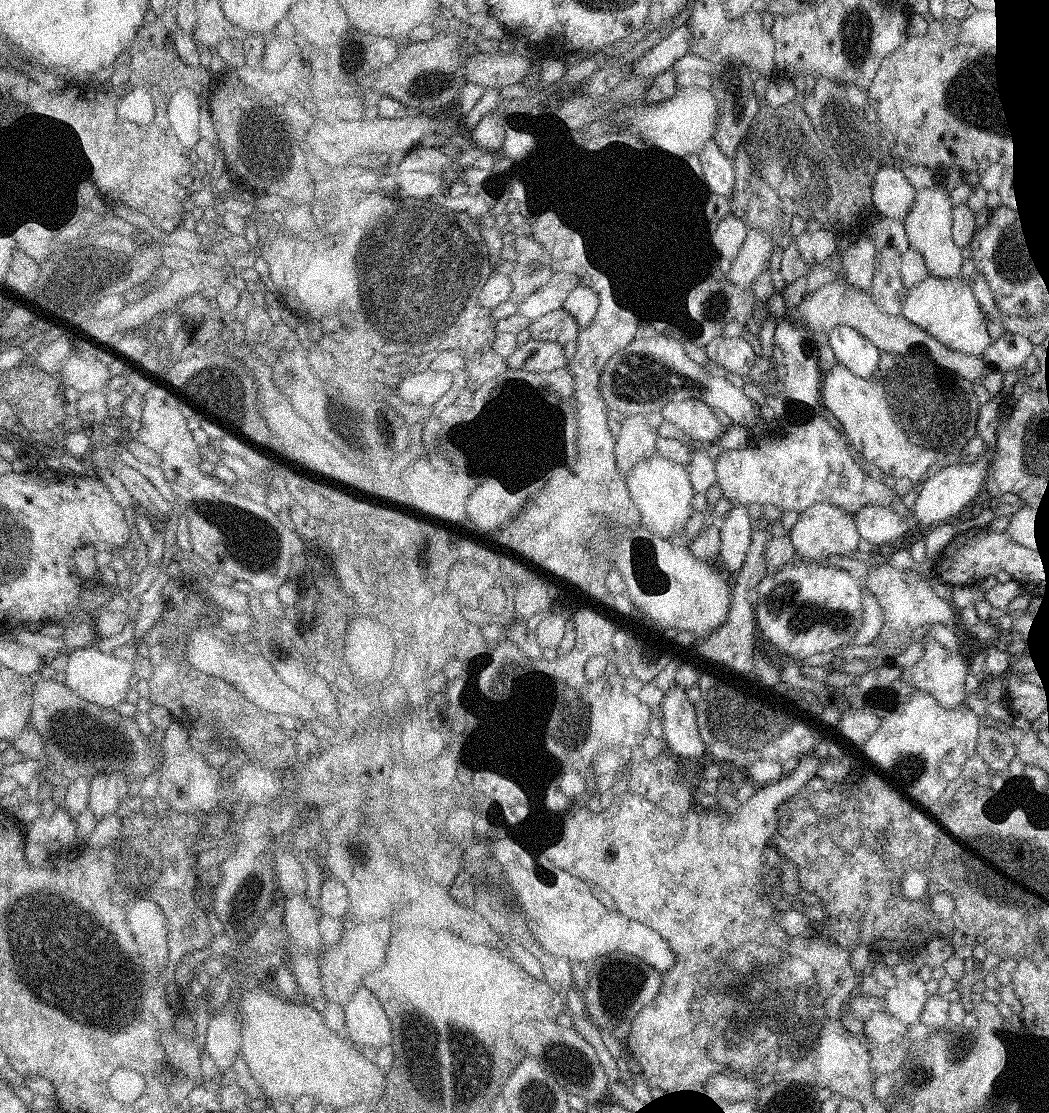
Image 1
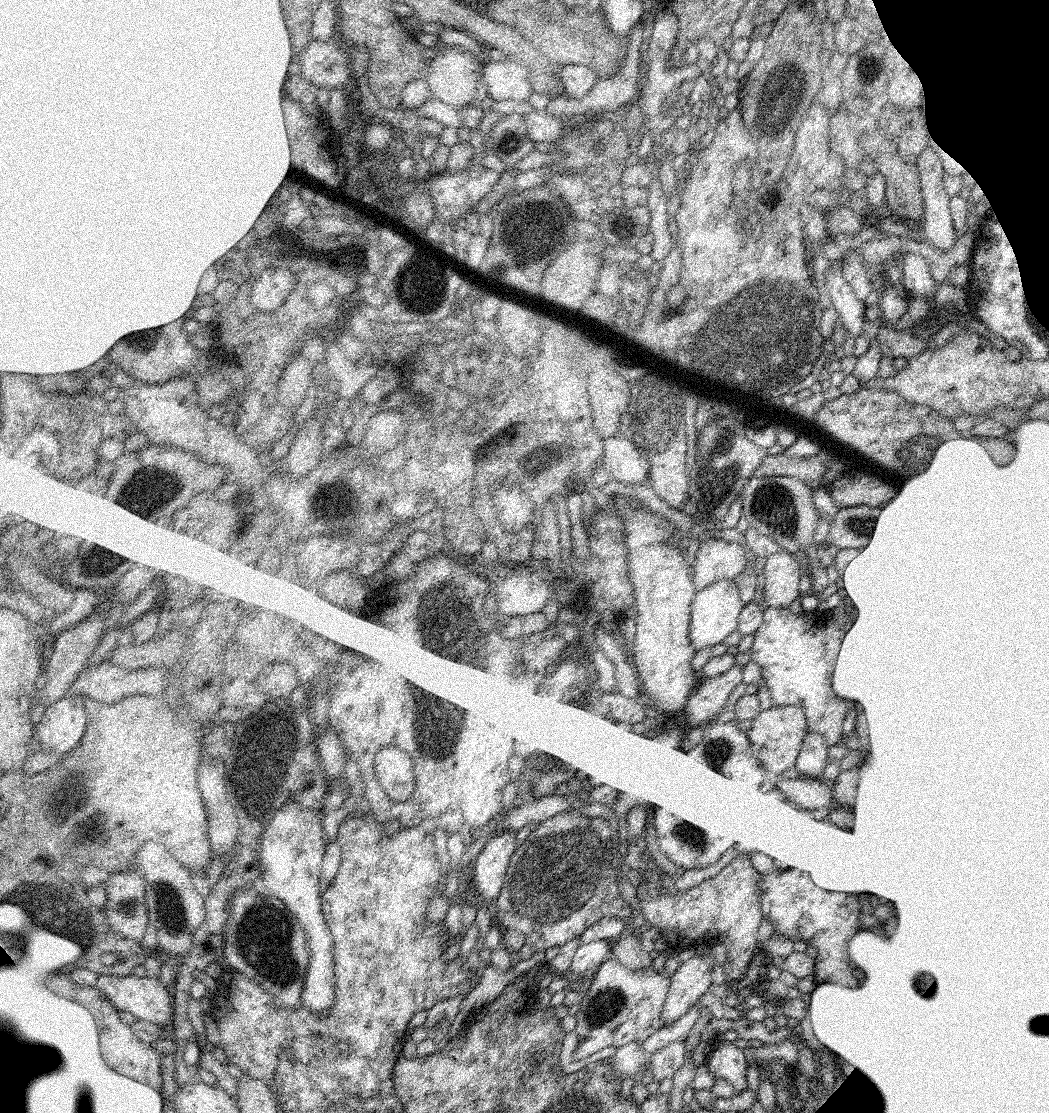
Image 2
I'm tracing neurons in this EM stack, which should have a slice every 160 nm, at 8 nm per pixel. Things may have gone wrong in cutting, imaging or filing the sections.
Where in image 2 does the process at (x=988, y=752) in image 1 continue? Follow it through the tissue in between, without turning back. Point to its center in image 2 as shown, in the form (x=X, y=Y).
(x=665, y=1064)

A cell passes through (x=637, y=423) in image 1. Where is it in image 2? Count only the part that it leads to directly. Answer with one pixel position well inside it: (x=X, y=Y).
(x=718, y=560)

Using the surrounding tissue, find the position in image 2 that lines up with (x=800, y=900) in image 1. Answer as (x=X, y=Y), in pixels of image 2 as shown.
(x=427, y=1061)

